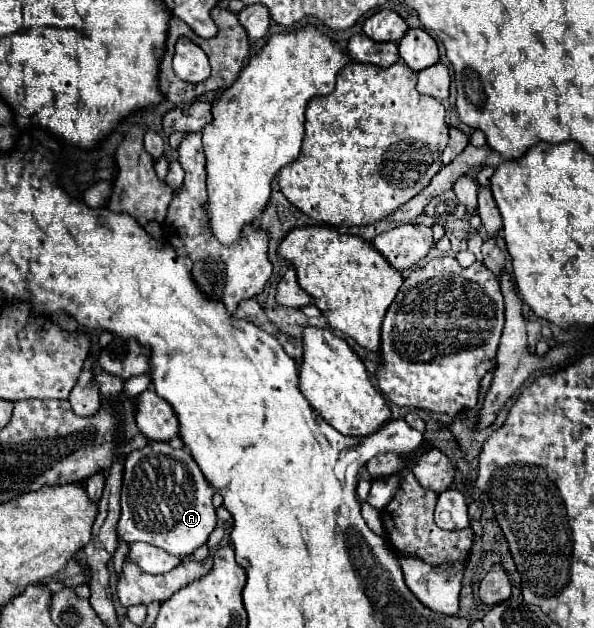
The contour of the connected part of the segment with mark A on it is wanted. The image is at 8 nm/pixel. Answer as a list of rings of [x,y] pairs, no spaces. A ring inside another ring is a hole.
[[[149,442],[123,460],[119,536],[133,542],[149,542],[173,556],[191,556],[207,542],[217,524],[213,498],[215,490],[201,474],[187,448],[171,448],[167,442]]]

